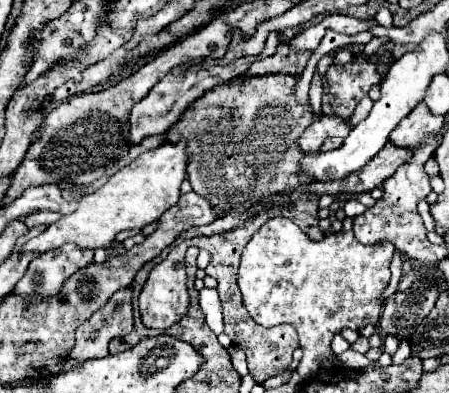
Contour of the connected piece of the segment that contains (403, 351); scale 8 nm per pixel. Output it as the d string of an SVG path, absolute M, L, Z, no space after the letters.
M402 340L395 354L392 356L393 364L399 365L411 356L411 346L408 340Z

